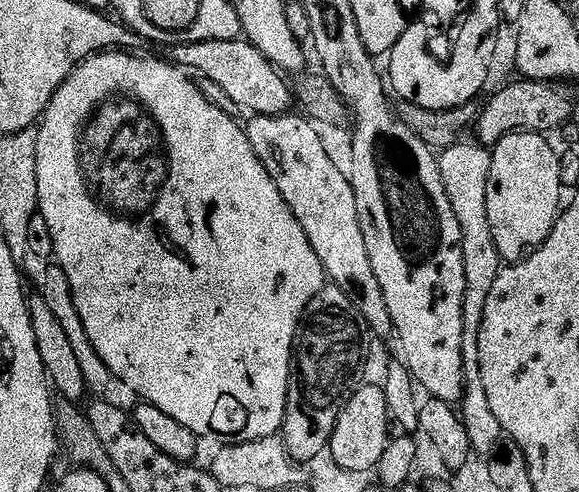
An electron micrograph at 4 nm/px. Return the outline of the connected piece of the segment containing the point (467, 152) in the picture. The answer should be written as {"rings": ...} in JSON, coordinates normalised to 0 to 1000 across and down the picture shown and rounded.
{"rings":[[[791,291],[775,303],[760,305],[755,337],[765,356],[765,380],[772,380],[772,404],[779,404],[779,421],[786,429],[786,445],[793,445],[796,463],[796,500],[800,502],[800,535],[803,537],[803,606],[800,608],[800,754],[803,756],[803,805],[793,817],[793,846],[803,864],[807,892],[815,927],[841,933],[855,917],[855,909],[869,892],[869,874],[862,852],[855,852],[855,835],[848,835],[848,817],[841,811],[841,795],[834,795],[834,762],[827,754],[827,665],[834,657],[834,624],[841,624],[841,600],[848,600],[848,583],[865,557],[869,533],[855,502],[855,486],[848,478],[848,445],[841,445],[841,364],[848,356],[850,309],[829,291],[803,295]]]}

